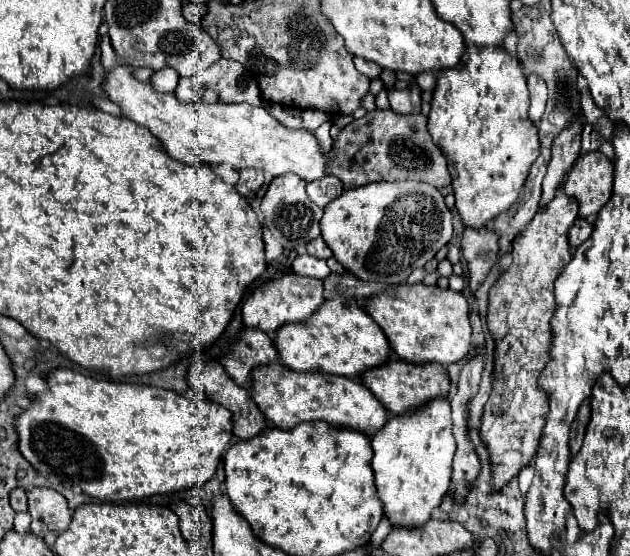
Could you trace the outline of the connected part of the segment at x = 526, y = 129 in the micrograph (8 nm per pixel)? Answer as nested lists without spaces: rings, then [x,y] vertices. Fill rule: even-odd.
[[[467,45],[459,65],[441,69],[437,73],[437,85],[433,89],[429,111],[429,133],[433,137],[433,143],[443,151],[447,159],[447,167],[453,179],[451,185],[457,199],[457,211],[467,227],[483,227],[499,213],[509,209],[513,201],[517,201],[517,193],[525,183],[529,165],[533,165],[539,153],[537,127],[529,121],[527,111],[529,95],[521,63],[503,47],[477,49],[473,45]]]

